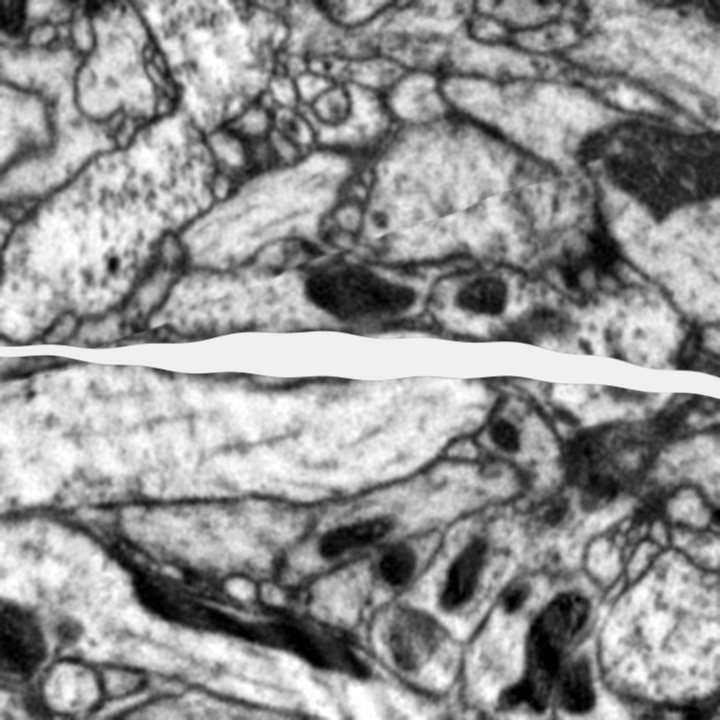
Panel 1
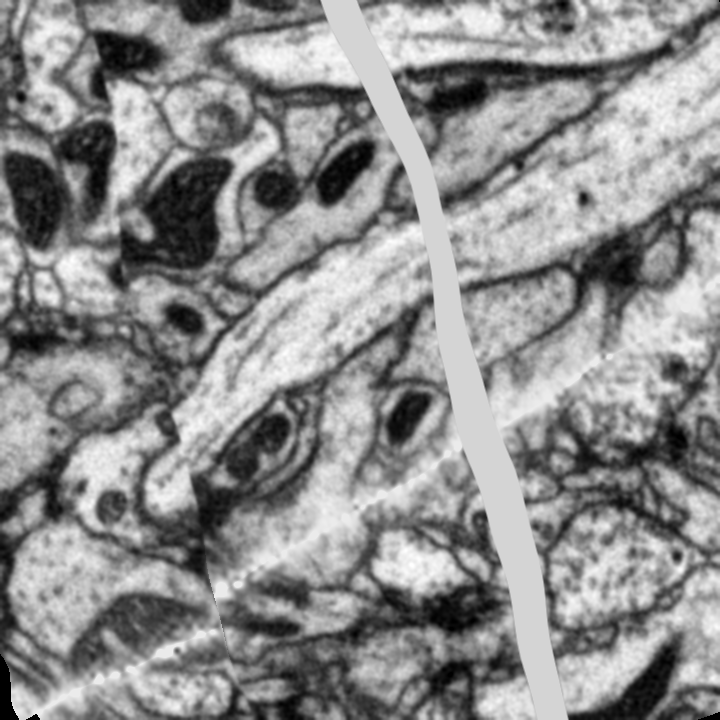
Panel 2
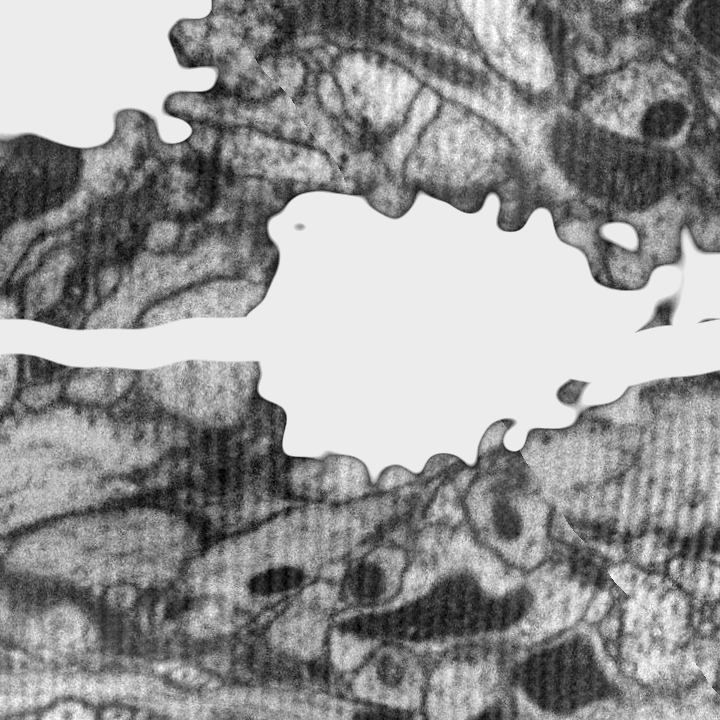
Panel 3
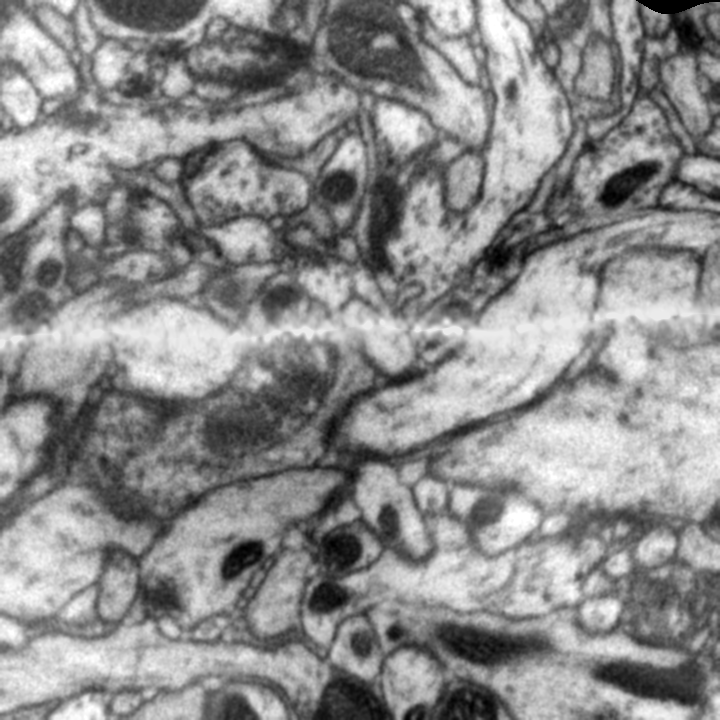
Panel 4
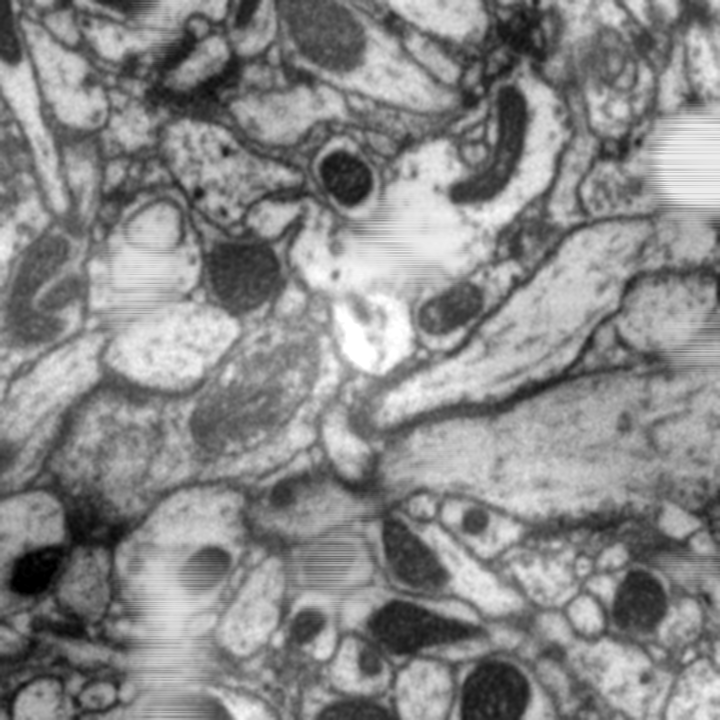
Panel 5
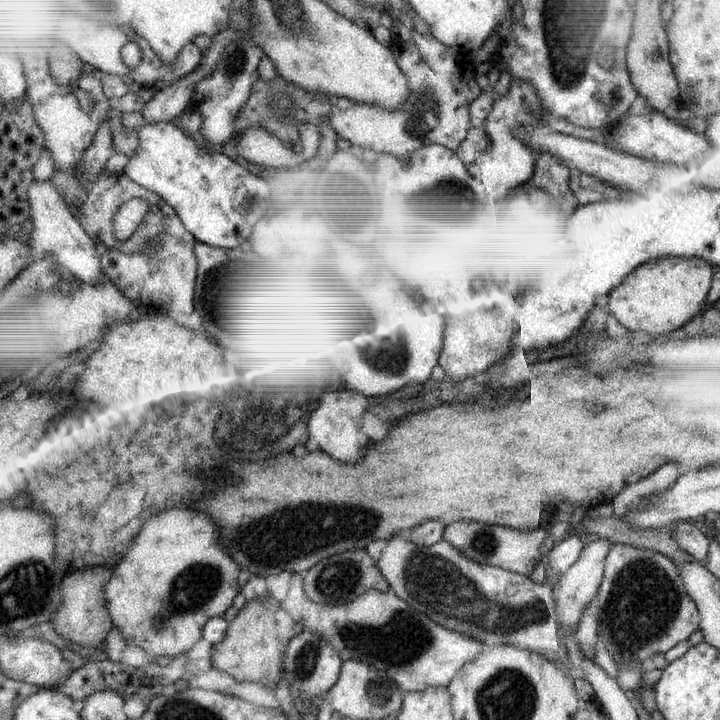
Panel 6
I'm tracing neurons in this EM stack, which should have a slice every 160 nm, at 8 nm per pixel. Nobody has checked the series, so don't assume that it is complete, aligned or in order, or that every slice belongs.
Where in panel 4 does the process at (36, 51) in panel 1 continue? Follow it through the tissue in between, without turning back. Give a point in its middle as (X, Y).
(21, 172)

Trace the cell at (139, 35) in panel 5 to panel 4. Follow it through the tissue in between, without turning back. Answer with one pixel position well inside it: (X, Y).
(117, 69)

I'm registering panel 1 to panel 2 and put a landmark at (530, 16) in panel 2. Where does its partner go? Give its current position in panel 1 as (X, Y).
(71, 614)

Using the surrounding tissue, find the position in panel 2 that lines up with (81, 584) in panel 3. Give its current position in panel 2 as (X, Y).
(557, 61)

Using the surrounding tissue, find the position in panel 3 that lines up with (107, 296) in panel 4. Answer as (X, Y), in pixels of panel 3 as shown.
(142, 288)

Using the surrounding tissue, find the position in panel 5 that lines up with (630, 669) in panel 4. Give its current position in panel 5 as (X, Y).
(623, 654)

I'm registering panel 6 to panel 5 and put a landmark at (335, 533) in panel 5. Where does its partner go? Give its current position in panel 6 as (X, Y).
(347, 545)

